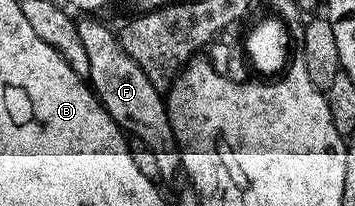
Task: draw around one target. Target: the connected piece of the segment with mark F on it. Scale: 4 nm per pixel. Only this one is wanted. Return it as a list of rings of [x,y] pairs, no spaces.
[[[80,18],[76,20],[78,38],[82,38],[82,46],[86,49],[86,58],[90,58],[90,70],[86,79],[92,91],[100,99],[100,105],[115,118],[117,124],[124,129],[125,133],[132,138],[137,136],[156,155],[156,168],[160,171],[161,177],[159,176],[159,179],[161,181],[163,181],[162,179],[172,180],[176,175],[179,177],[182,172],[180,152],[178,151],[172,123],[168,117],[168,106],[165,97],[154,86],[154,82],[150,82],[150,78],[146,78],[146,74],[142,74],[142,66],[138,66],[138,62],[134,62],[134,58],[130,58],[130,54],[126,54],[126,50],[120,45],[119,35],[115,31],[111,32],[102,21],[96,19],[100,18]]]

